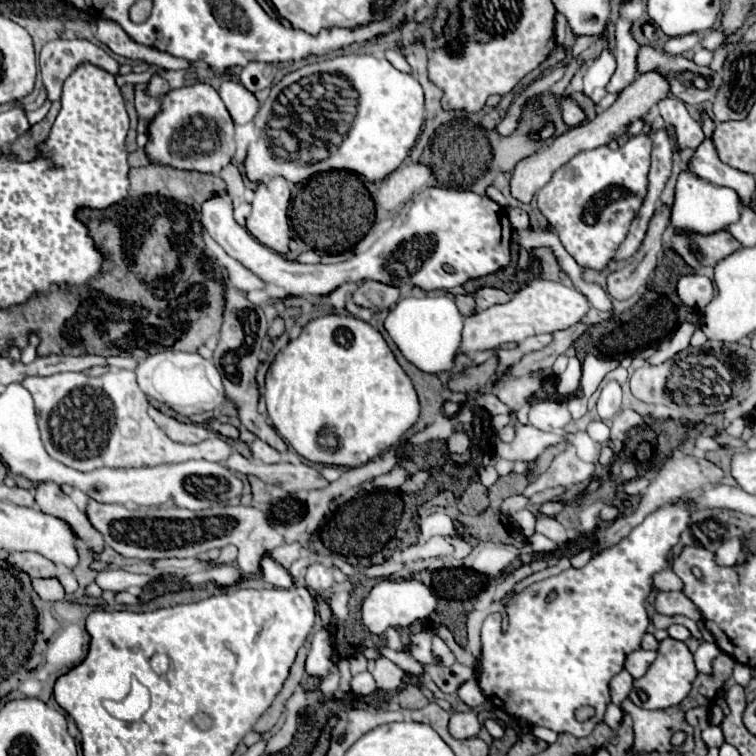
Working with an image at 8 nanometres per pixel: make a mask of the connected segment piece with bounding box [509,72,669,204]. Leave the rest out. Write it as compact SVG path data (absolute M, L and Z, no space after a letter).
M647 72L647 74L639 76L639 78L635 78L635 80L619 94L617 102L615 102L611 108L607 108L605 112L599 112L593 120L587 120L587 122L583 122L583 124L571 128L571 130L565 132L563 136L555 138L549 146L541 148L541 150L535 152L533 156L521 160L521 162L515 166L513 176L511 176L511 182L509 182L511 196L517 198L517 200L523 202L523 204L529 204L531 198L535 196L535 192L537 192L541 186L545 186L545 184L549 182L549 178L553 176L553 172L555 172L559 166L563 166L565 162L569 162L573 156L577 156L577 154L583 152L583 150L593 150L593 148L599 148L599 146L609 144L611 140L617 140L621 134L627 132L627 128L629 128L629 124L631 124L633 120L643 118L643 116L651 110L651 106L655 106L655 104L657 104L659 100L663 100L667 94L669 94L669 84L667 84L667 80L665 80L661 74L657 74L657 72Z

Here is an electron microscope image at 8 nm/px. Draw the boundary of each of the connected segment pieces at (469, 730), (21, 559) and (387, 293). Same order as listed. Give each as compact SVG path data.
M479 710L451 714L451 720L449 720L451 736L453 738L473 738L473 736L477 736L479 730L481 730L477 714L479 714Z
M11 552L7 556L7 562L11 566L17 566L17 570L23 570L35 578L45 578L51 574L51 570L47 570L47 566L51 566L51 562L35 552Z
M363 280L353 296L353 300L359 306L365 308L375 308L375 310L389 310L391 306L397 304L399 300L399 288L389 286L383 282L373 282L373 280Z

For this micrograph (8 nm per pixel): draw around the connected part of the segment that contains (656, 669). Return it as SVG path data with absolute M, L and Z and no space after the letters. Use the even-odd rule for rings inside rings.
M665 638L657 650L657 660L649 666L647 674L639 680L633 682L633 690L629 694L629 698L641 706L641 708L649 708L649 710L663 710L663 708L671 708L677 706L691 690L691 684L697 676L697 668L695 668L695 660L693 660L693 652L687 648L685 642L681 640L673 640L673 638Z

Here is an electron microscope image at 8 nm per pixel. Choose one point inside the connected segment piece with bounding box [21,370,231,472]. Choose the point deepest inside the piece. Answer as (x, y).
(103, 423)

